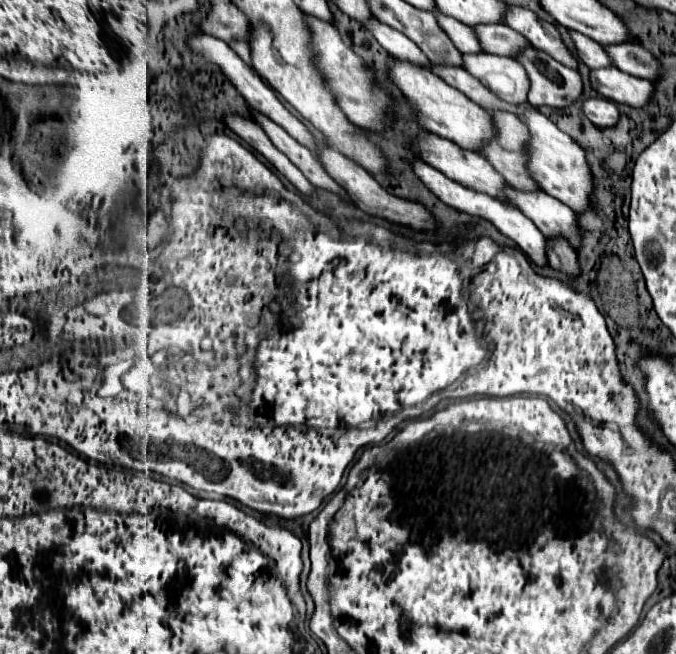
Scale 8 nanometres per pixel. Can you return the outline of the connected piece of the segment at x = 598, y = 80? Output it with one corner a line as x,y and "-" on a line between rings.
617,67
593,69
591,85
607,99
629,107
645,107
651,101
651,95
655,91
655,85
651,81
617,71

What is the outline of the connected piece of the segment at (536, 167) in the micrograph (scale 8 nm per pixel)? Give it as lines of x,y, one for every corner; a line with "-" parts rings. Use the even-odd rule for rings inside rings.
523,103
525,107
525,125
531,131
531,141
529,141
529,173
531,177
539,183
539,187
559,199
561,203
565,203
567,207
571,207
575,213
585,213
591,205
591,195
593,195
593,175
585,157
585,149
571,139
567,133
563,133
561,129
555,127
555,123
545,117
543,113
539,113
535,107
531,107
529,103

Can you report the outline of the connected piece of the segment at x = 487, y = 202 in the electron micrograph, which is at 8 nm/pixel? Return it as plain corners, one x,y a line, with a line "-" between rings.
417,161
417,163
415,163
415,173
419,175
419,179
421,179
443,203
447,203
447,205
451,205
451,207
455,207
455,209
459,209
459,211
465,211
465,213
469,213
469,215
475,215
475,217
481,217
481,219
491,221
503,235
511,237
511,239
523,249
523,253
527,253
527,257
529,257
535,265
539,265
539,267
545,267
545,265
547,265
547,249
545,249
545,247
547,247
547,239
541,235
541,231
537,229
537,225
535,225
531,219
527,219
525,215
521,215
521,211
517,211
515,207
509,207
509,205
505,205
505,203
501,203
501,201
497,201
497,199
493,199
493,197
489,197
489,195
485,195
485,193
477,193
477,191
471,191
471,189
467,189
467,187
455,183
453,179
445,177
441,171
429,167
429,165
423,163
423,161

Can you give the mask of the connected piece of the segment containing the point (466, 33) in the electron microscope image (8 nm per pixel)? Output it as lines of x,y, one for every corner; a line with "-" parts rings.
439,13
439,23
441,23
441,27
445,27
449,37
453,39
453,43
457,43
457,49
461,53
481,53
481,45
479,45
479,39
477,39
473,27
469,27
449,15
443,15
443,13

